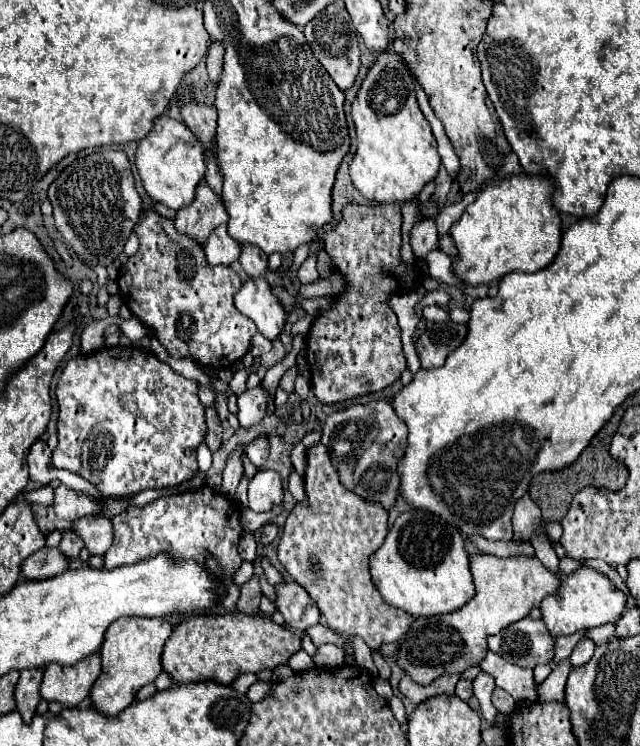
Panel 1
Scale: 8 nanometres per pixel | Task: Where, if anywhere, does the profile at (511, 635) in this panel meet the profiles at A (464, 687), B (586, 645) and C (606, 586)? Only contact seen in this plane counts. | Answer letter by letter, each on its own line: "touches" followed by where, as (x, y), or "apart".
A: apart
B: apart
C: touches (547, 628)

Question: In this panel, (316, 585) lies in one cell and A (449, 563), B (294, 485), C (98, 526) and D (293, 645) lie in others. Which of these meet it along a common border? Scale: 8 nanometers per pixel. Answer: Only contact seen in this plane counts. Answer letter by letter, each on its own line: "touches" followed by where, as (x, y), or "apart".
A: touches (377, 587)
B: touches (305, 493)
C: apart
D: apart

